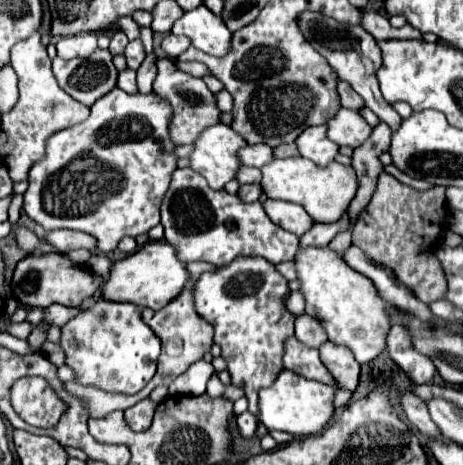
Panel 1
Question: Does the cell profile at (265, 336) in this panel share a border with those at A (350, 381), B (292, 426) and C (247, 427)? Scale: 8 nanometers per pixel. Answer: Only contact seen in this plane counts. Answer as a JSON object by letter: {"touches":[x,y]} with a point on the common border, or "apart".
{"A":"apart","B":{"touches":[261,389]},"C":{"touches":[253,414]}}

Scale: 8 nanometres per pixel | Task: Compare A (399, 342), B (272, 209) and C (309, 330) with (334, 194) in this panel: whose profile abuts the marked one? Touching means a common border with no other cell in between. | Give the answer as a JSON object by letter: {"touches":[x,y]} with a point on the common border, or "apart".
{"A":"apart","B":{"touches":[296,203]},"C":"apart"}

